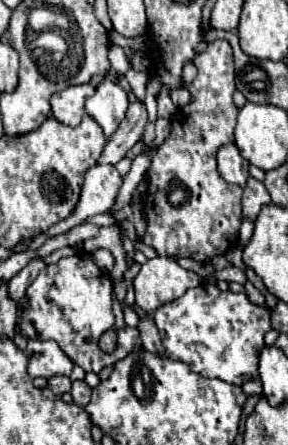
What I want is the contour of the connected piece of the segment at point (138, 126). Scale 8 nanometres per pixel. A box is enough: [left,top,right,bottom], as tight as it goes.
[100,103,148,165]

